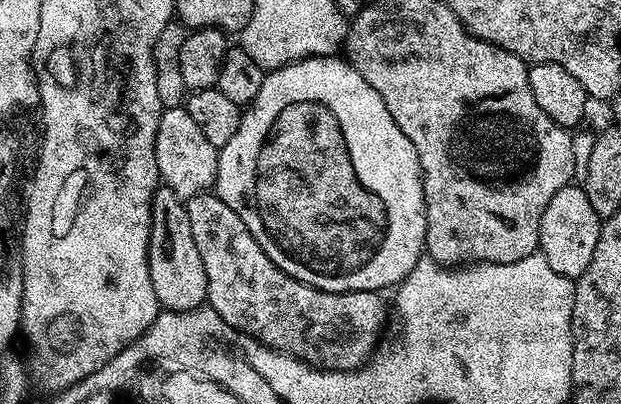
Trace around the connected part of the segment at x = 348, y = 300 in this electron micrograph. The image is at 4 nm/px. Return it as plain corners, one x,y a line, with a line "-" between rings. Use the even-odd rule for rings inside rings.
215,192
199,193
187,198
188,218
190,219
190,235
194,235
194,244
198,247
198,255
202,255
202,267
206,271
207,304
230,327
258,339
263,345
288,353
304,361
307,365
315,365
317,369
359,369
368,364
377,352
381,340
380,328
384,325
384,301
376,291
350,291
349,293
331,293
315,289
312,285
302,283
286,271
282,271
262,251
258,239
250,235
250,227
226,207
226,203

